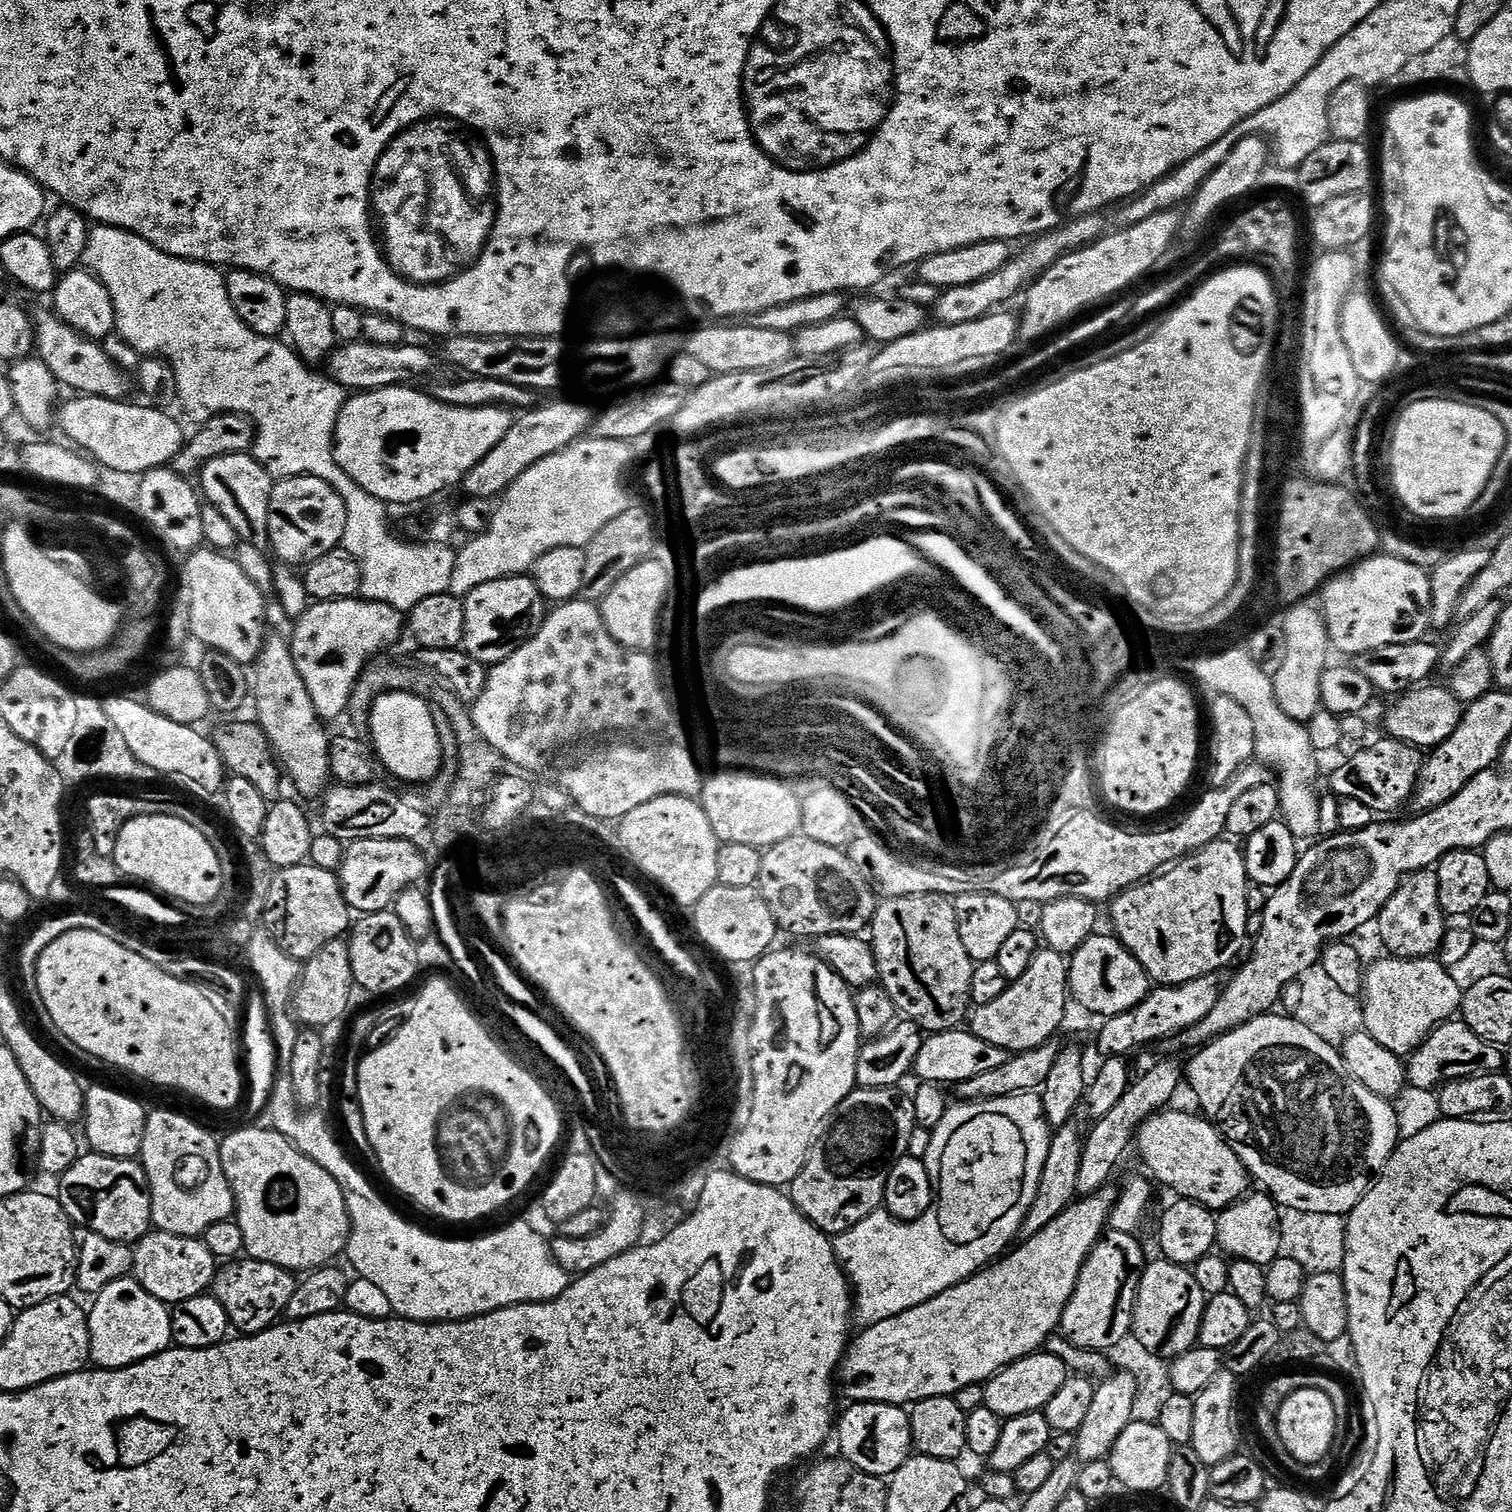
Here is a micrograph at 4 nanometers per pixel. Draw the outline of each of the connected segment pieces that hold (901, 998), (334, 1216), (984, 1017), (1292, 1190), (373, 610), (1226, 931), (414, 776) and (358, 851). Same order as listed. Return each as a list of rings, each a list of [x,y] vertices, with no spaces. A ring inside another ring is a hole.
[[[937,893],[910,894],[884,898],[877,903],[870,925],[870,943],[876,956],[879,987],[894,1002],[901,1017],[913,1020],[925,1033],[950,1032],[961,1027],[973,1007],[970,998],[970,978],[974,978],[976,964],[966,954],[958,935],[955,903]]]
[[[271,1127],[266,1128],[240,1128],[237,1132],[229,1134],[225,1140],[219,1141],[220,1161],[224,1167],[224,1173],[228,1179],[228,1184],[232,1188],[232,1193],[236,1196],[236,1210],[234,1220],[240,1225],[242,1238],[244,1239],[243,1251],[253,1260],[270,1262],[279,1268],[287,1268],[293,1274],[307,1274],[317,1268],[322,1268],[333,1263],[336,1255],[343,1253],[348,1246],[348,1237],[352,1234],[352,1219],[348,1217],[347,1203],[344,1201],[343,1191],[340,1183],[318,1162],[312,1161],[292,1144],[287,1137]]]
[[[1044,946],[1034,954],[1026,974],[1009,983],[1002,998],[979,1005],[971,1013],[970,1028],[986,1042],[1004,1048],[1011,1054],[1028,1052],[1039,1044],[1049,1043],[1052,1035],[1061,1031],[1064,1006],[1069,1000],[1068,960],[1065,953]]]
[[[1261,1014],[1252,1017],[1251,1020],[1244,1024],[1239,1024],[1237,1028],[1230,1029],[1223,1036],[1217,1036],[1215,1040],[1205,1043],[1203,1050],[1208,1053],[1202,1062],[1197,1063],[1198,1074],[1187,1074],[1186,1084],[1192,1087],[1192,1092],[1196,1095],[1196,1100],[1200,1103],[1199,1111],[1203,1113],[1207,1119],[1211,1120],[1220,1130],[1220,1135],[1227,1140],[1228,1144],[1234,1150],[1234,1154],[1238,1154],[1238,1158],[1244,1163],[1249,1177],[1253,1181],[1256,1180],[1261,1189],[1267,1192],[1281,1209],[1287,1210],[1297,1208],[1304,1212],[1333,1212],[1347,1214],[1355,1208],[1358,1202],[1362,1202],[1362,1198],[1367,1194],[1368,1189],[1372,1187],[1379,1173],[1384,1171],[1391,1158],[1393,1152],[1396,1151],[1400,1141],[1400,1128],[1398,1122],[1399,1111],[1394,1107],[1391,1099],[1379,1096],[1372,1090],[1367,1089],[1351,1073],[1345,1064],[1344,1057],[1341,1055],[1341,1049],[1335,1044],[1327,1044],[1322,1037],[1316,1036],[1312,1040],[1311,1034],[1314,1028],[1310,1025],[1297,1023],[1295,1018],[1287,1014],[1279,1014],[1280,1016],[1272,1016],[1276,1014]],[[1348,1164],[1356,1164],[1352,1168],[1352,1172],[1356,1176],[1360,1176],[1353,1182],[1349,1188],[1335,1188],[1334,1185],[1328,1184],[1328,1172],[1344,1172],[1348,1168]]]
[[[367,598],[317,601],[297,619],[291,649],[295,655],[297,670],[303,679],[313,706],[323,721],[334,720],[348,709],[353,685],[363,675],[366,662],[384,648],[396,643],[406,628],[405,615],[388,603],[374,603]]]
[[[1228,838],[1212,840],[1205,848],[1199,848],[1143,884],[1135,884],[1111,901],[1115,935],[1157,985],[1185,984],[1194,978],[1219,973],[1219,968],[1235,965],[1236,955],[1243,950],[1244,944],[1246,948],[1250,881],[1244,865],[1244,852],[1231,843],[1235,844]]]
[[[387,692],[377,698],[371,708],[370,740],[376,749],[379,763],[383,767],[385,764],[400,780],[409,780],[412,784],[424,784],[427,780],[435,781],[442,772],[440,763],[444,760],[446,748],[440,741],[437,717],[432,717],[432,713],[434,713],[432,704],[410,692]]]
[[[372,837],[353,839],[343,853],[338,875],[343,886],[344,897],[349,907],[360,914],[387,911],[396,901],[394,890],[388,890],[390,884],[398,882],[410,864],[410,856],[417,851],[415,847],[401,844],[397,840],[380,840]]]

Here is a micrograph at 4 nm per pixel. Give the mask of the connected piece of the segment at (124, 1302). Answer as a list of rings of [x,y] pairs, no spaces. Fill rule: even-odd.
[[[125,1278],[106,1286],[95,1297],[95,1304],[88,1313],[88,1333],[90,1334],[90,1346],[92,1347],[91,1363],[100,1370],[114,1368],[129,1368],[131,1364],[137,1364],[143,1360],[157,1356],[160,1352],[167,1352],[173,1347],[172,1342],[172,1313],[169,1305],[163,1304],[154,1294],[150,1294],[141,1286],[135,1278]]]

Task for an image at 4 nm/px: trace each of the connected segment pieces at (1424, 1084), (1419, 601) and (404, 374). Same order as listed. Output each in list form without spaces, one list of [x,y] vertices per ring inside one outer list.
[[[1453,1018],[1434,1029],[1412,1053],[1406,1064],[1406,1076],[1411,1087],[1436,1090],[1447,1081],[1499,1073],[1504,1068],[1504,1056],[1500,1052],[1503,1051],[1497,1045],[1478,1038],[1463,1019]]]
[[[1380,555],[1362,560],[1351,570],[1332,577],[1322,589],[1322,615],[1324,625],[1328,627],[1328,643],[1335,651],[1337,648],[1345,652],[1348,658],[1386,648],[1388,644],[1412,644],[1423,640],[1424,631],[1430,628],[1429,573],[1399,555]]]
[[[365,340],[345,343],[329,359],[328,370],[331,379],[336,380],[346,390],[352,392],[376,391],[377,388],[400,386],[410,379],[424,376],[436,364],[433,354],[422,346],[403,344],[398,347],[372,344]]]

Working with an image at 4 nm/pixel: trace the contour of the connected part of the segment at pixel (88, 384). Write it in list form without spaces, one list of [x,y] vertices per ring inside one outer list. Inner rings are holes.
[[[48,310],[34,320],[36,329],[35,351],[39,360],[49,368],[50,374],[66,389],[73,388],[73,393],[85,396],[101,396],[107,400],[124,400],[128,392],[128,376],[108,357],[103,343],[87,339],[65,320],[60,319],[55,311]]]

